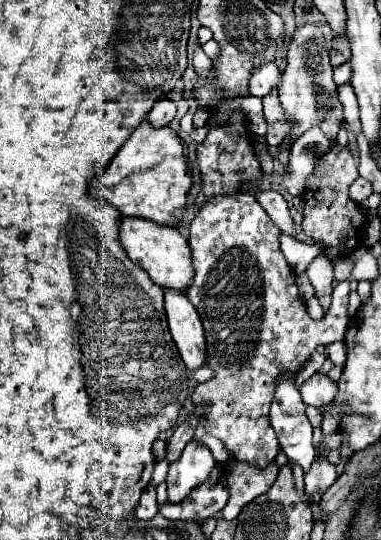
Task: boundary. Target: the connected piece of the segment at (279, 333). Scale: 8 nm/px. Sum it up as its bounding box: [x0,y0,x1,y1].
[185,192,349,468]

